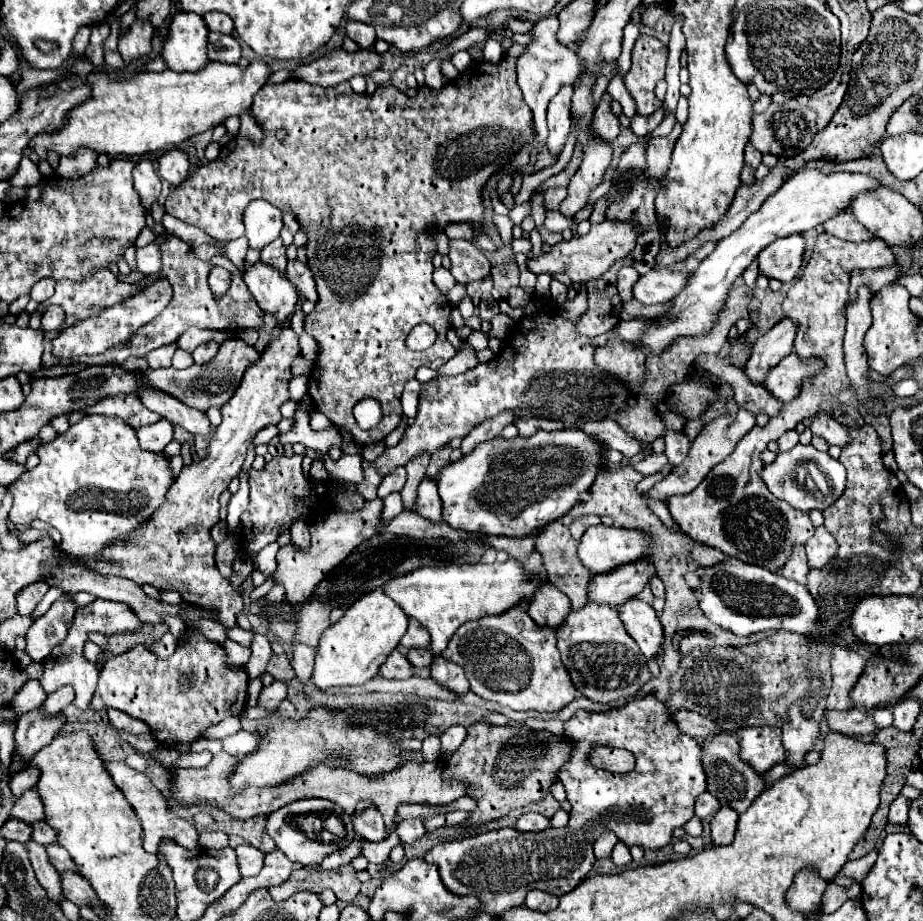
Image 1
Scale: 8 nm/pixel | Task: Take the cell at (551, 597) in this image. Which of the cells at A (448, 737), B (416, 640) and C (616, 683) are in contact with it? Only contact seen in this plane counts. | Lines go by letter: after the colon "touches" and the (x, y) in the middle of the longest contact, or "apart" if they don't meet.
A: apart
B: apart
C: touches (564, 618)

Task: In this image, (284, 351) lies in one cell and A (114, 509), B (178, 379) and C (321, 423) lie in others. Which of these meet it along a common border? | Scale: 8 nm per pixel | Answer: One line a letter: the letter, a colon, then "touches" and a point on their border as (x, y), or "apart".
A: touches (101, 549)
B: touches (241, 379)
C: apart

